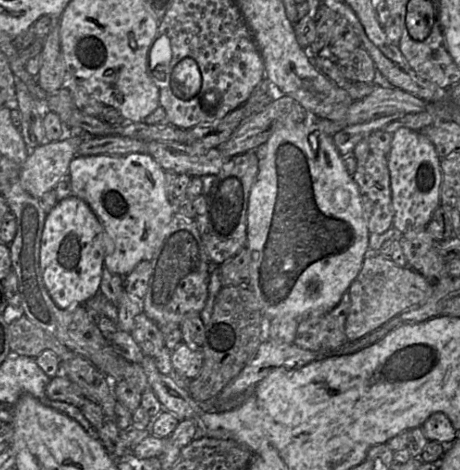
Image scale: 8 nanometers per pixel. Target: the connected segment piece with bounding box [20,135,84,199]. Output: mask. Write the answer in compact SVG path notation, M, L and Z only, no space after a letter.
M74 135L58 141L49 141L35 149L29 149L29 156L21 166L20 184L33 197L40 199L46 192L55 189L59 180L69 173L71 160L77 156L77 151L84 136Z

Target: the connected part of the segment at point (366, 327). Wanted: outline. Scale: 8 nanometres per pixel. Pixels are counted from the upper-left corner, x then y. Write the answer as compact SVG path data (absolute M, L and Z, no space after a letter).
M369 253L361 270L349 286L347 293L350 306L345 321L347 342L356 341L373 331L404 310L424 302L430 296L431 284L409 267L399 267L379 253Z

